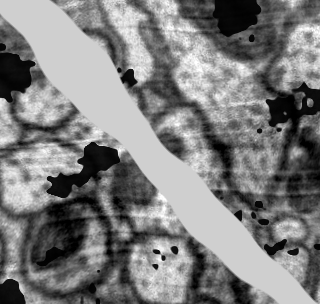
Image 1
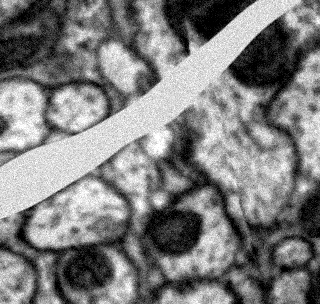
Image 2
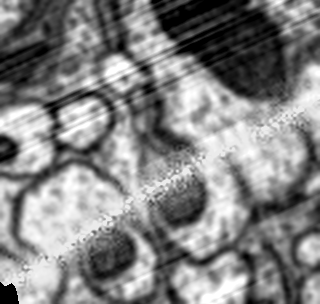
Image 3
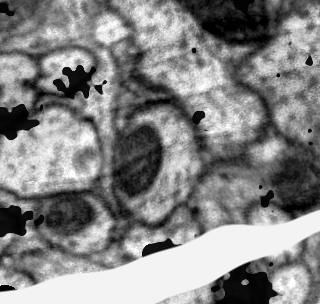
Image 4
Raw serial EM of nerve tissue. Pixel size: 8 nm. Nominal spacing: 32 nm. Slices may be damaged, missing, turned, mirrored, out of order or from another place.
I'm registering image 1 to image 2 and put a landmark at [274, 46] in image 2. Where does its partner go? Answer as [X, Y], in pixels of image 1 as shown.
[262, 20]

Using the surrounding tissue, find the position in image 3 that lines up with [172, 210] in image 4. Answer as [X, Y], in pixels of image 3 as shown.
[218, 255]

